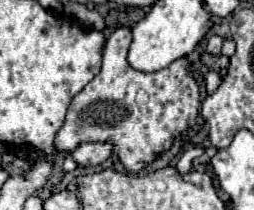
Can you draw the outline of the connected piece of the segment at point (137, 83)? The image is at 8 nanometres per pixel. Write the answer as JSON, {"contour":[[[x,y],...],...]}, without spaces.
{"contour":[[[126,27],[116,29],[106,39],[102,69],[72,99],[66,121],[56,135],[56,151],[72,151],[84,141],[110,139],[122,165],[128,171],[140,171],[158,151],[168,151],[182,131],[194,127],[200,109],[200,93],[186,69],[186,59],[178,59],[156,73],[138,73],[126,61],[130,39],[132,33]]]}

